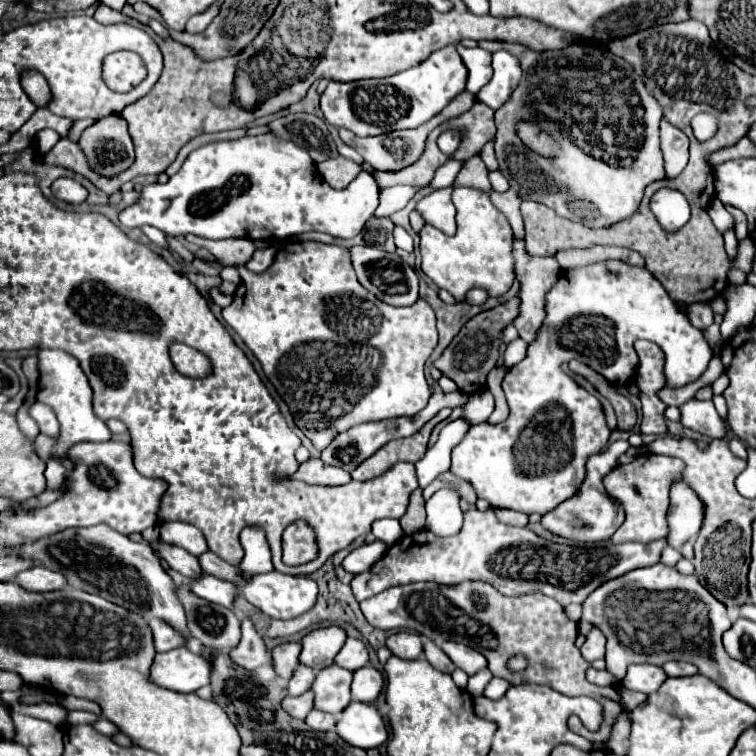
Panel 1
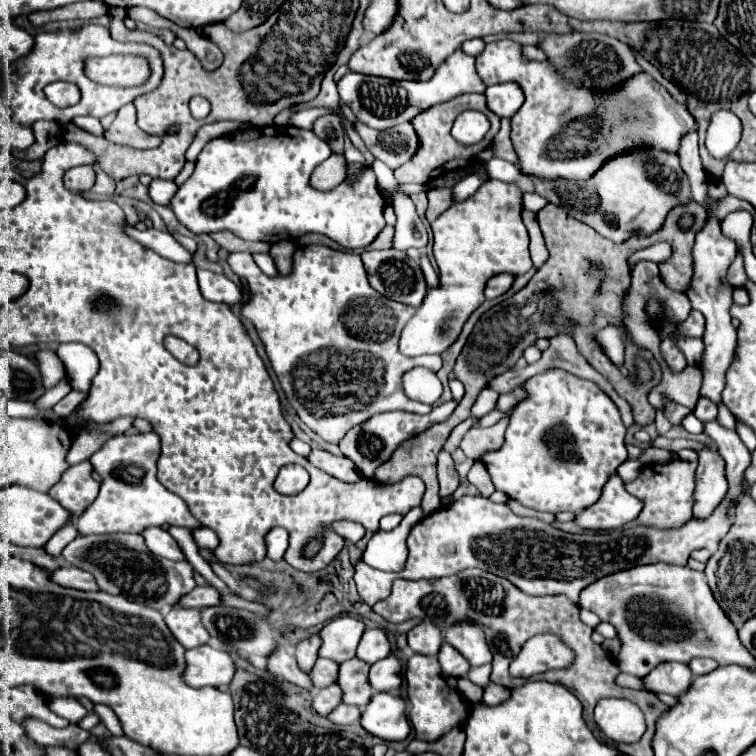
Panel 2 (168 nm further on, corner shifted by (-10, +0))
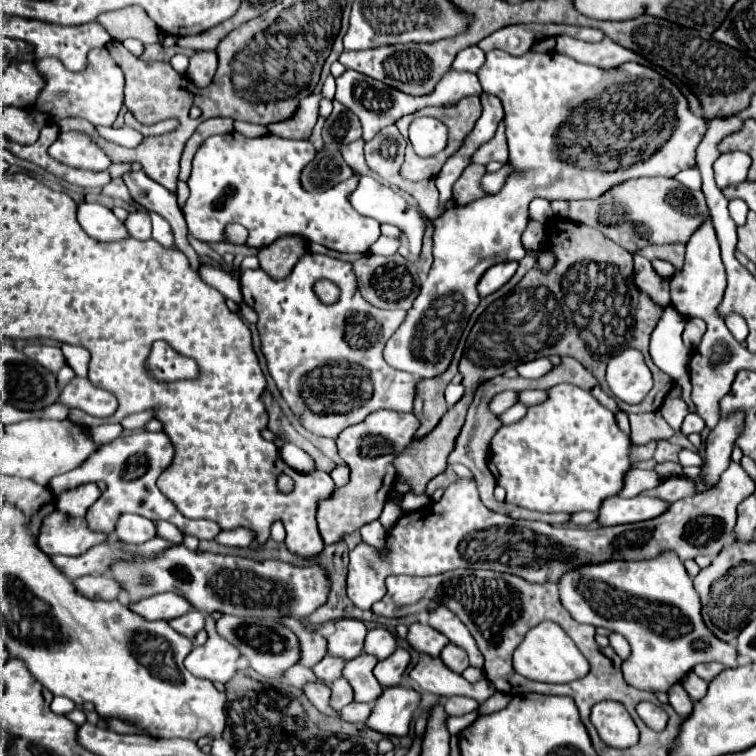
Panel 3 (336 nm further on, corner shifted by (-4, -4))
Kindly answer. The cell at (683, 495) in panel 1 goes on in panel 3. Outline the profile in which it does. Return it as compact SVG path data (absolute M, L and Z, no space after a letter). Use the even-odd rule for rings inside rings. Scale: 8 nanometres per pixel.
M740 411L730 413L720 419L718 427L714 427L706 439L706 483L718 483L718 477L730 465L730 453L736 445L736 439L744 431L744 415Z

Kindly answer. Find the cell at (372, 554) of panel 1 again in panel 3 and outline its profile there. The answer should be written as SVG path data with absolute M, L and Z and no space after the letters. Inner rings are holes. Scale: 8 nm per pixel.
M372 521L360 527L362 541L368 541L374 547L382 547L382 539L386 539L386 529L380 525L380 521Z

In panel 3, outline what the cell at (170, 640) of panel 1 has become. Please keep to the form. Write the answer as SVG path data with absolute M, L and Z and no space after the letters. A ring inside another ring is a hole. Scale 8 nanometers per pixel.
M192 609L192 611L188 611L186 615L176 617L176 619L168 621L168 623L170 623L170 627L176 629L178 633L186 635L188 639L194 639L194 635L204 629L204 613Z

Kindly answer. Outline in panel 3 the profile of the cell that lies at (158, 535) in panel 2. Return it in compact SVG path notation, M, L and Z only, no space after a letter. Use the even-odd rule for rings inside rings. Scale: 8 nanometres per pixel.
M124 513L118 517L114 537L124 543L144 543L150 539L150 535L156 535L156 525L140 515Z

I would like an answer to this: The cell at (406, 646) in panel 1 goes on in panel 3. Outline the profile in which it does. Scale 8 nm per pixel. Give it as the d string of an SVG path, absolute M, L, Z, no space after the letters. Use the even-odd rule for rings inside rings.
M414 623L408 629L408 641L410 645L426 655L438 657L440 651L444 649L444 645L448 643L448 637L442 635L440 631L432 629L430 625L422 625L422 623Z

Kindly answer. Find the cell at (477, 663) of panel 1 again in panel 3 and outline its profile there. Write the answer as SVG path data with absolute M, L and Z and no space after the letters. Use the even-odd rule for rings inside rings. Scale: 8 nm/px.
M436 607L428 613L430 627L444 633L452 643L464 647L468 654L471 666L483 668L484 658L480 653L470 631L466 631L466 625L448 609L448 607Z

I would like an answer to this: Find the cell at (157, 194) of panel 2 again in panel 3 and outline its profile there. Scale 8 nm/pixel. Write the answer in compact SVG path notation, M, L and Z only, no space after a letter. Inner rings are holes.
M132 171L132 173L124 173L122 181L126 183L130 197L146 211L154 211L158 215L162 215L174 231L174 243L176 247L190 259L192 265L198 263L198 255L196 251L188 245L188 227L186 221L182 217L182 211L178 209L176 203L176 195L166 191L162 185L158 185L156 181L152 181L144 171Z

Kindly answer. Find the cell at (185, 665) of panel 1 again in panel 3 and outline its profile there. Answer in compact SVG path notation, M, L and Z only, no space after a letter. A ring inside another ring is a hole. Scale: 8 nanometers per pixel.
M211 614L206 616L204 629L208 633L208 641L202 647L194 647L192 653L186 657L184 665L192 675L228 683L236 673L236 661L240 657L240 651L216 633Z

